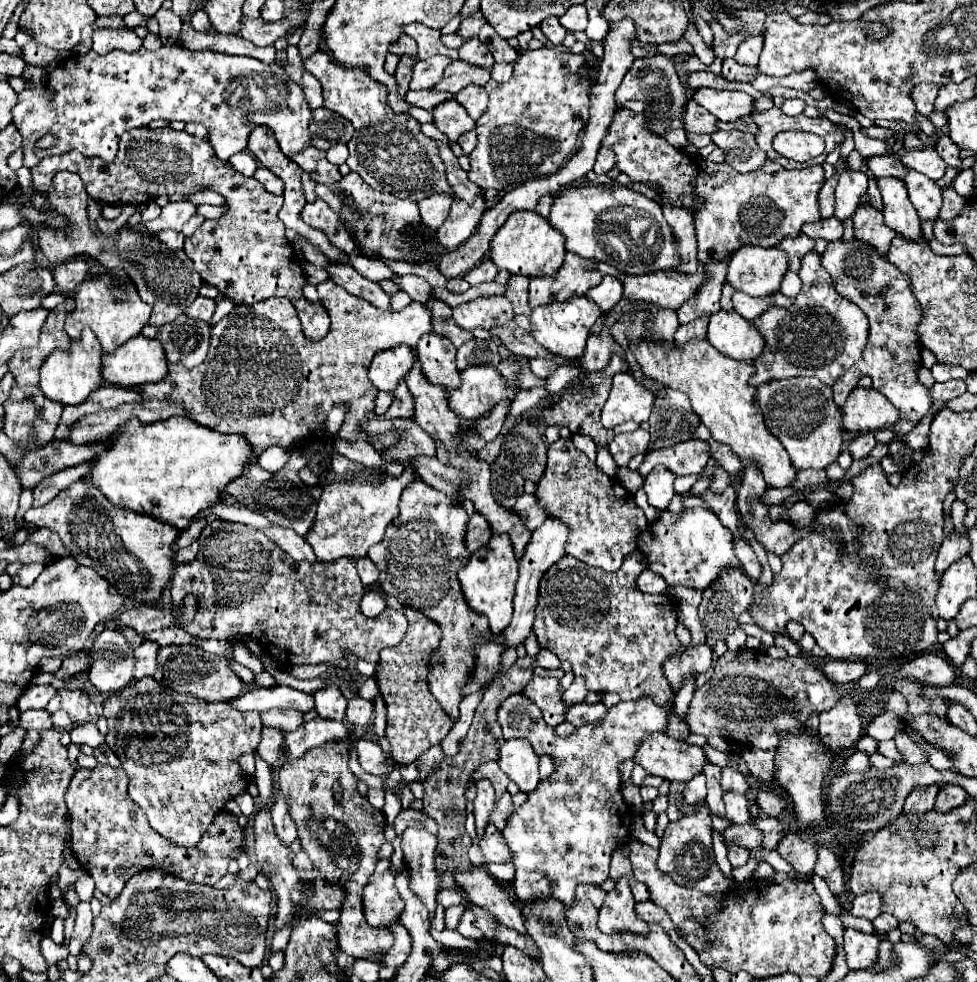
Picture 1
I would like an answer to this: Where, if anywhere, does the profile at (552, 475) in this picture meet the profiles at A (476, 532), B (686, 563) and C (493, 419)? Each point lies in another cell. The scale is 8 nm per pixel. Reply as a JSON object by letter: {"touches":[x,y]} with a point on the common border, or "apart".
{"A":"apart","B":{"touches":[636,535]},"C":"apart"}

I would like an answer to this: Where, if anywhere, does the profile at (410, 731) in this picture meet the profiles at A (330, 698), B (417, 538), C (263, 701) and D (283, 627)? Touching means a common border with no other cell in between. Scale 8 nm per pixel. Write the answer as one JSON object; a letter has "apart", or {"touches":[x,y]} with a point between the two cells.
{"A":"apart","B":{"touches":[430,654]},"C":"apart","D":{"touches":[403,636]}}

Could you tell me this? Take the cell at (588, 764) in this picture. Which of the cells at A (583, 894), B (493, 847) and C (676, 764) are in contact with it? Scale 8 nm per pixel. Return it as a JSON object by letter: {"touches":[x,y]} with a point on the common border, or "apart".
{"A":{"touches":[583,883]},"B":{"touches":[506,845]},"C":{"touches":[642,739]}}

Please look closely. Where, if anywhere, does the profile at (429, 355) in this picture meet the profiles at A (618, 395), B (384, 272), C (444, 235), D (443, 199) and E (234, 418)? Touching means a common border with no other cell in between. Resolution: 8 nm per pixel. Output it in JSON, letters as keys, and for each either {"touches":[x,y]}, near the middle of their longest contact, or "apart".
{"A":"apart","B":"apart","C":"apart","D":"apart","E":{"touches":[421,337]}}

